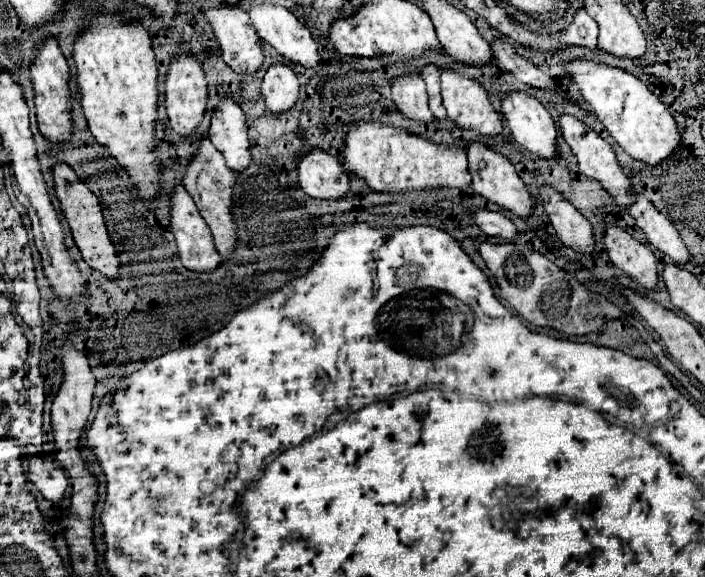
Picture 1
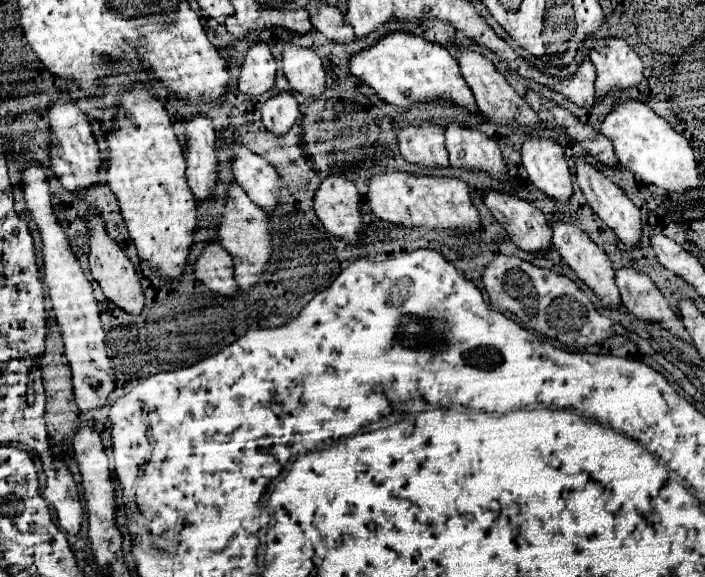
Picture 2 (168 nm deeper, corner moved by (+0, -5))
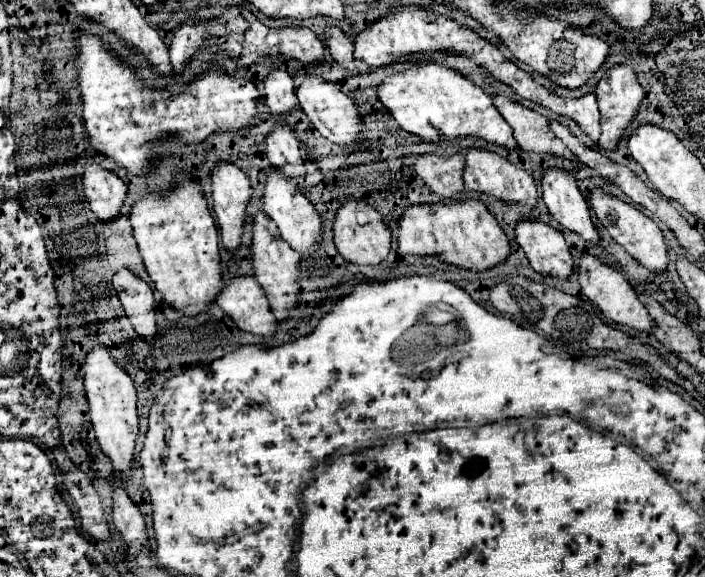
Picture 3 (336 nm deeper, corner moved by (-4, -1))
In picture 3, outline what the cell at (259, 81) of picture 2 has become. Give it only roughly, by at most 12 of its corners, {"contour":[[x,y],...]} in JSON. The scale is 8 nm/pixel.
{"contour":[[272,68],[264,78],[270,114],[298,106],[296,84],[286,70]]}

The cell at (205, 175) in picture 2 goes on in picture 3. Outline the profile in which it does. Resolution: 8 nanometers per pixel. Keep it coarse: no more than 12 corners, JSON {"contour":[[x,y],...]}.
{"contour":[[220,160],[210,172],[222,244],[240,244],[248,176]]}

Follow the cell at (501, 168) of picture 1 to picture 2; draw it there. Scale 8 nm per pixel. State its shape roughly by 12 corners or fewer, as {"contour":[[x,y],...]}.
{"contour":[[488,192],[484,204],[514,246],[552,250],[550,224],[530,202]]}

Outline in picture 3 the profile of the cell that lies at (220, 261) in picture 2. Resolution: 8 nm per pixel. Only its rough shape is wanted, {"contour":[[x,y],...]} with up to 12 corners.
{"contour":[[246,274],[226,280],[216,302],[238,328],[276,332],[264,290]]}

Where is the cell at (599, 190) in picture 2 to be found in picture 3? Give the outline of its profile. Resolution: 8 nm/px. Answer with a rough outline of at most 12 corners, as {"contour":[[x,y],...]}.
{"contour":[[600,186],[588,192],[608,234],[650,272],[668,266],[660,228]]}

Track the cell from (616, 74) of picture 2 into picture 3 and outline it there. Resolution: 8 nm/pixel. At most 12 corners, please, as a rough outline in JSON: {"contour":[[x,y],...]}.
{"contour":[[628,64],[596,86],[600,146],[616,148],[644,90]]}

